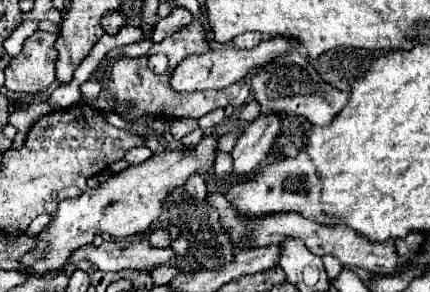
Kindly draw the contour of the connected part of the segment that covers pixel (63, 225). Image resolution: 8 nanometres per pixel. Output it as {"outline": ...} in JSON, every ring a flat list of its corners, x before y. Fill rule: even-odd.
{"outline":[[206,135,196,147,164,149,154,153,140,165,130,165,126,171,110,175,100,189,84,191,76,199,64,199,46,231,38,235,38,245,32,253,22,257,22,263,34,273,46,273,64,269,66,259,72,251,94,241,96,235,110,233,112,237,130,237,144,233,162,215,164,203,172,191,182,189,190,175,208,173,218,155,218,135]]}

